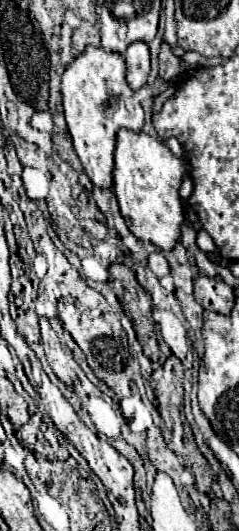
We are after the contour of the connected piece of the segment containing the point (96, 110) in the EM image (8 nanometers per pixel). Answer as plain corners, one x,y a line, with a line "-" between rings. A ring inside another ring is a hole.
86,47
86,51
76,57
62,75
62,105
84,173
96,187
110,189
118,129
124,127
140,133
144,125
142,105
126,83
126,65
122,55
106,53
102,47

